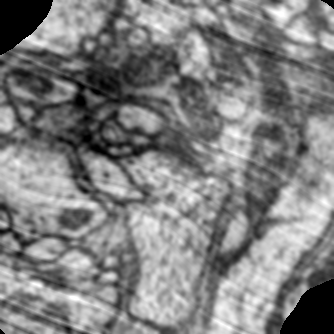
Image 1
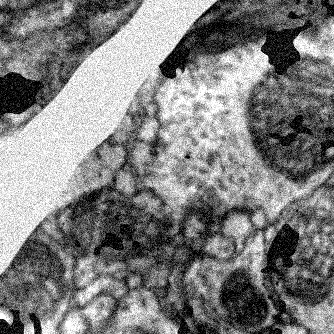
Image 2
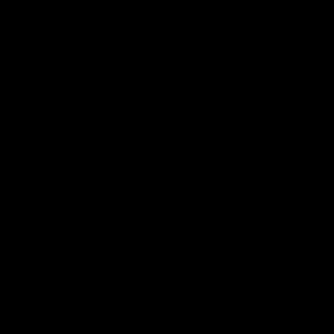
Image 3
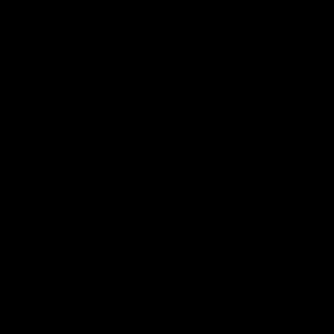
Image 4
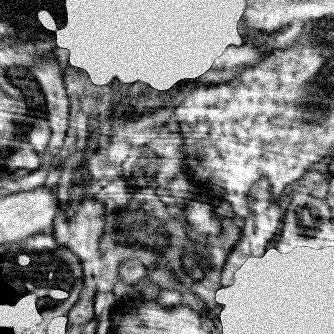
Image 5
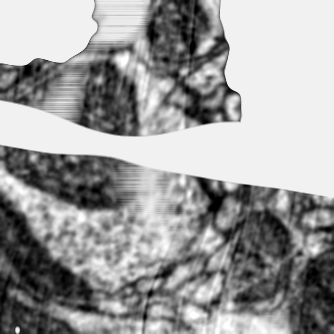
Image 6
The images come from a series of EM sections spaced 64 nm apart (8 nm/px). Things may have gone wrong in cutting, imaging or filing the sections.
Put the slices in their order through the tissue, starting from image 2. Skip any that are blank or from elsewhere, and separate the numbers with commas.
2, 6, 5, 1

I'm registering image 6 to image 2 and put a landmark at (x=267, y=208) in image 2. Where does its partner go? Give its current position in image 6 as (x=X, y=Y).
(x=171, y=91)

